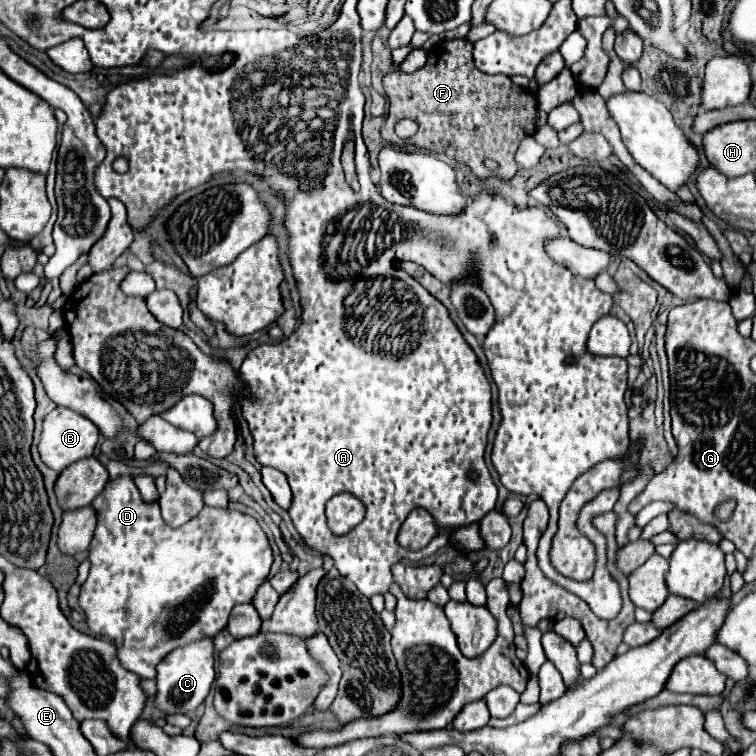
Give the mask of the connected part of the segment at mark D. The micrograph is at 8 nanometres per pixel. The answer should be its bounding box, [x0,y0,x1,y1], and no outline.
[79,476,273,678]

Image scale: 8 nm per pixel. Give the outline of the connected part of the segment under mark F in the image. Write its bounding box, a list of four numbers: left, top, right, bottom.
[381,40,537,180]

